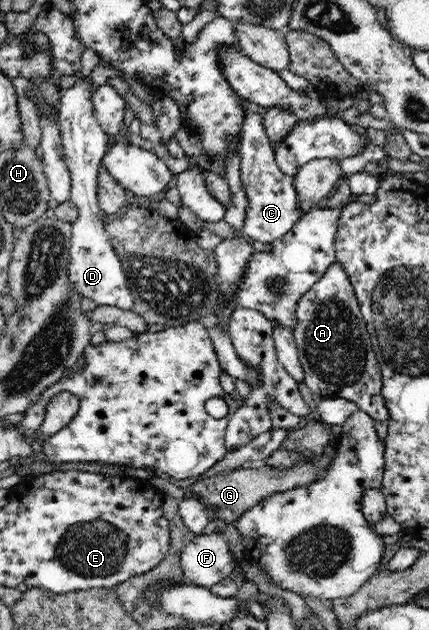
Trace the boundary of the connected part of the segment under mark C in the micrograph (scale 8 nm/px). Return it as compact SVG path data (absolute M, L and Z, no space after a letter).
M258 112L248 113L241 125L240 180L246 190L248 205L239 235L271 244L274 240L286 235L303 215L302 208L298 204L298 194L294 188L294 176L282 173L277 166L273 145L266 135L262 119L263 115Z

